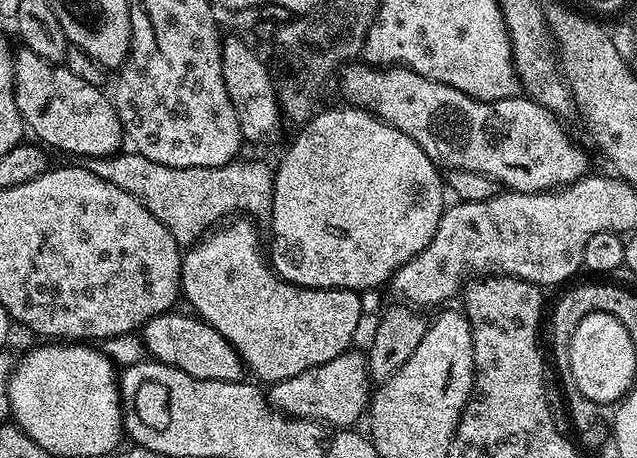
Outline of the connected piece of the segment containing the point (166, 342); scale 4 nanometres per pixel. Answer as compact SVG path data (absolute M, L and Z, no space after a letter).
M169 311L158 315L139 330L138 336L144 342L144 352L151 360L186 371L186 375L194 375L194 379L245 380L245 363L236 348L225 337L218 335L218 331L214 331L214 327L200 320L199 316L176 312Z

